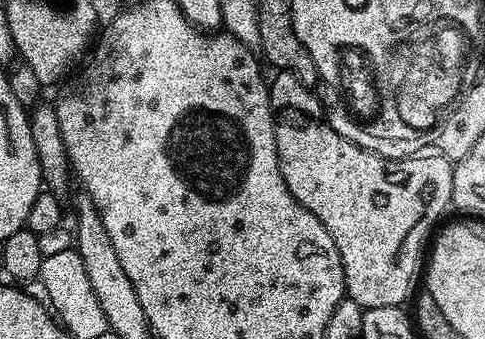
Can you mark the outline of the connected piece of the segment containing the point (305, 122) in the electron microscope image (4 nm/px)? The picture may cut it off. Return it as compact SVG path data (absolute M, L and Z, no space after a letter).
M275 71L273 75L274 80L272 76L268 87L270 110L274 114L274 141L280 174L292 198L296 198L304 210L316 214L324 230L332 234L332 241L335 242L340 262L343 263L345 295L355 300L363 310L405 305L419 287L428 241L435 231L434 223L445 214L446 207L451 207L454 164L437 154L386 160L374 152L364 150L359 144L353 144L339 129L337 132L322 117L321 102L313 96L315 93L311 89L303 86L300 78L291 72Z

